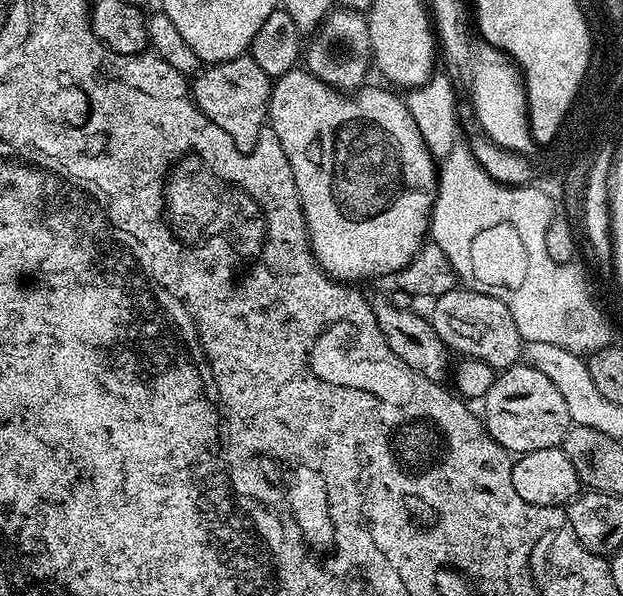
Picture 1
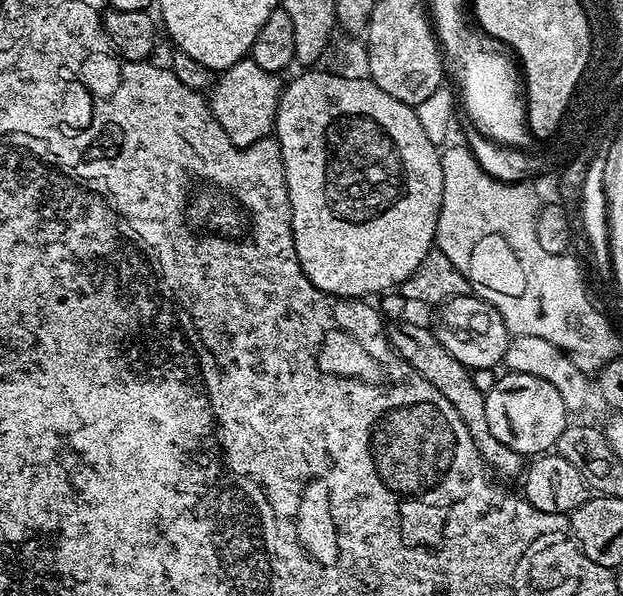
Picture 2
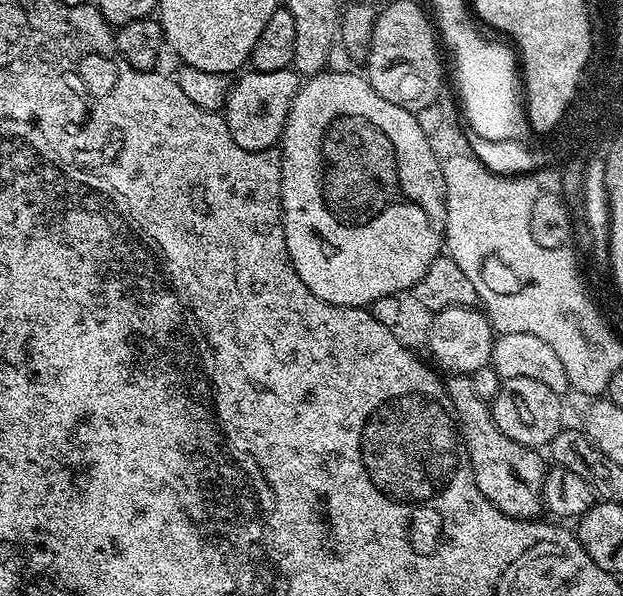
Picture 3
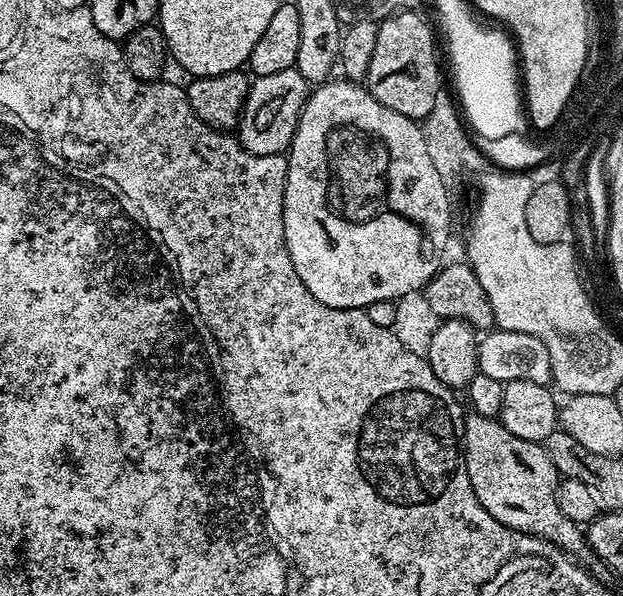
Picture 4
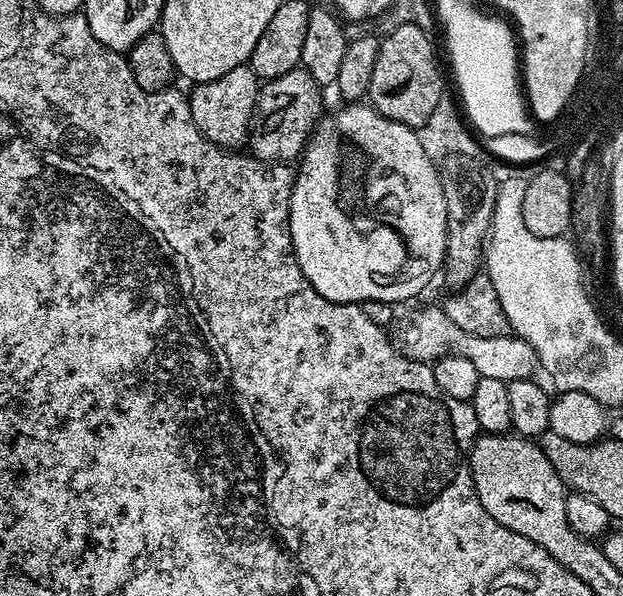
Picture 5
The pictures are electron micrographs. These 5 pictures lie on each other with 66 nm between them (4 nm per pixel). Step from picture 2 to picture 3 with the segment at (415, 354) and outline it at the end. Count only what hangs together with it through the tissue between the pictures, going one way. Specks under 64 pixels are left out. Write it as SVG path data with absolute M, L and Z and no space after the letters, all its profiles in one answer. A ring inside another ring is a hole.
M449 375L446 391L452 412L456 416L456 425L460 428L460 437L464 439L464 449L468 452L468 461L478 490L482 490L485 498L501 508L507 516L518 516L522 520L539 517L536 515L542 512L540 491L546 471L541 453L514 442L514 438L506 438L506 434L498 430L492 420L489 401L478 398L471 375Z

